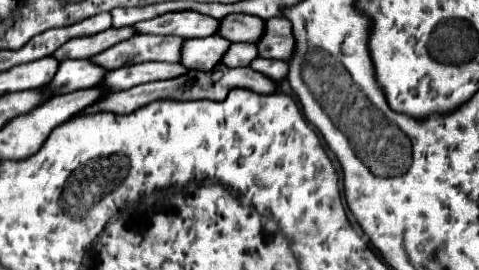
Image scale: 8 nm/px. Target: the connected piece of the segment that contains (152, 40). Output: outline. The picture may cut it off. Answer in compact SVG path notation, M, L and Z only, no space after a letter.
M132 35L106 51L90 57L90 61L106 71L118 69L120 65L134 65L140 61L166 61L176 63L180 55L182 37L160 37L160 35Z

